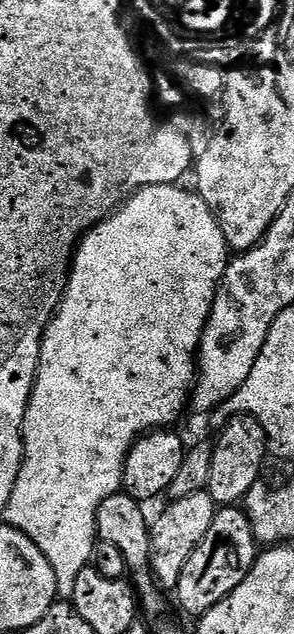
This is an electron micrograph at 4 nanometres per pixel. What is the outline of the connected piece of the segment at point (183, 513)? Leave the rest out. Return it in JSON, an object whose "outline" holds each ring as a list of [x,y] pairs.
{"outline":[[[208,490],[191,493],[191,497],[172,500],[170,507],[151,523],[151,557],[149,566],[154,579],[165,589],[176,588],[183,565],[195,553],[195,549],[207,537],[207,529],[211,529],[211,521],[216,517],[219,507],[214,503]]]}

